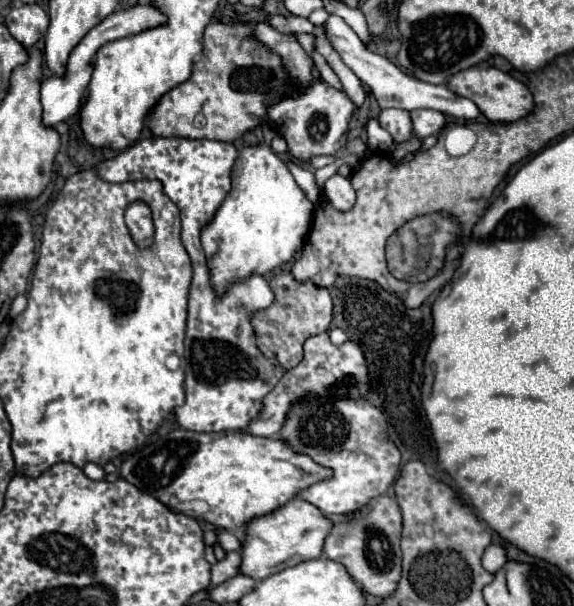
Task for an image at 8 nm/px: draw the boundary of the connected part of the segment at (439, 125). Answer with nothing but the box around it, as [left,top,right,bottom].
[410,109,446,139]

